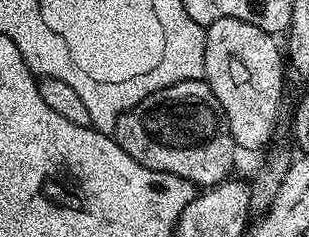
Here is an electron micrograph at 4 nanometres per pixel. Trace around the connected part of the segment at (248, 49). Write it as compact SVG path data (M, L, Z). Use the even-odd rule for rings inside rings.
M215 19L205 29L205 75L204 82L211 87L215 99L223 107L227 115L227 123L231 127L231 135L235 139L238 150L264 150L273 140L273 132L277 129L277 112L281 109L281 80L286 70L283 68L283 49L276 45L274 34L264 33L251 23L243 23L243 19Z

